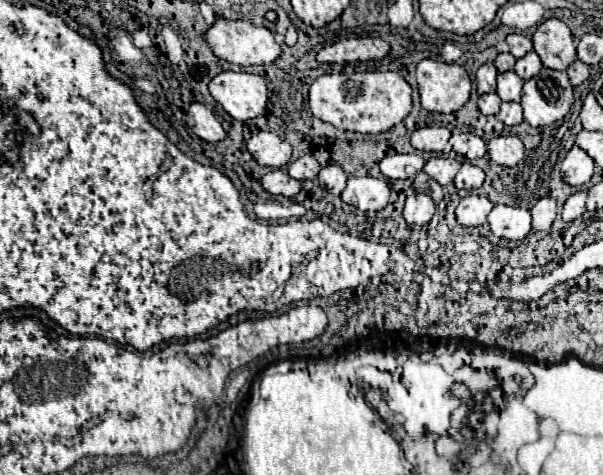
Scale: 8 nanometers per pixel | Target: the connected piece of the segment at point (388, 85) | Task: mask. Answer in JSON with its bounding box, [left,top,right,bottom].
[309,71,411,133]

